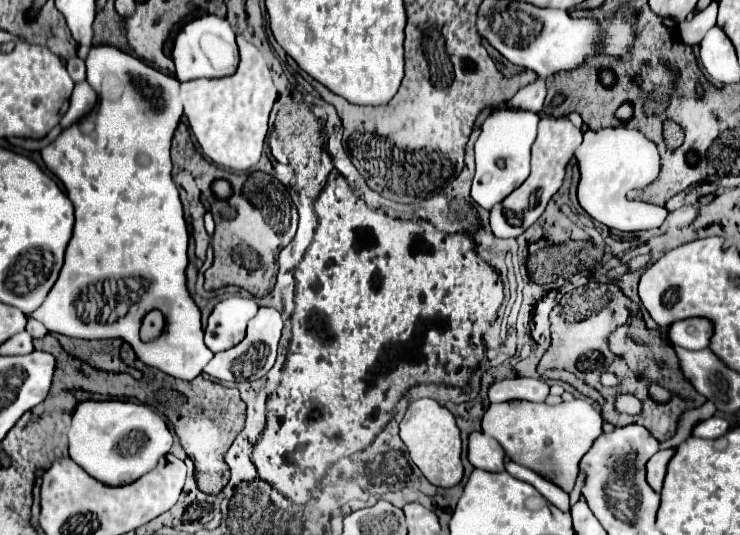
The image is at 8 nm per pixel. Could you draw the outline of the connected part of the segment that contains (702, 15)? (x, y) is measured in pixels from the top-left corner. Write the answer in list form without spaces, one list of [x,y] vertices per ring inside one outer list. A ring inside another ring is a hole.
[[[711,1],[707,9],[695,13],[695,17],[691,21],[683,21],[681,23],[681,39],[685,45],[697,45],[703,35],[715,25],[717,19],[717,1]]]

